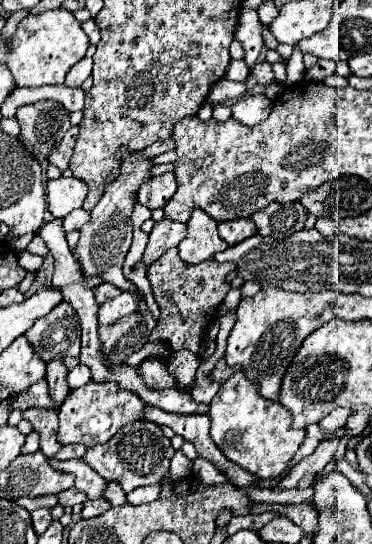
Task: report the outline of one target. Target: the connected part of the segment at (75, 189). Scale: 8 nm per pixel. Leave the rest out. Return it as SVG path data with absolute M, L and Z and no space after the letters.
M59 177L47 183L47 203L49 213L57 219L67 217L71 211L79 209L87 197L87 183L77 177Z

